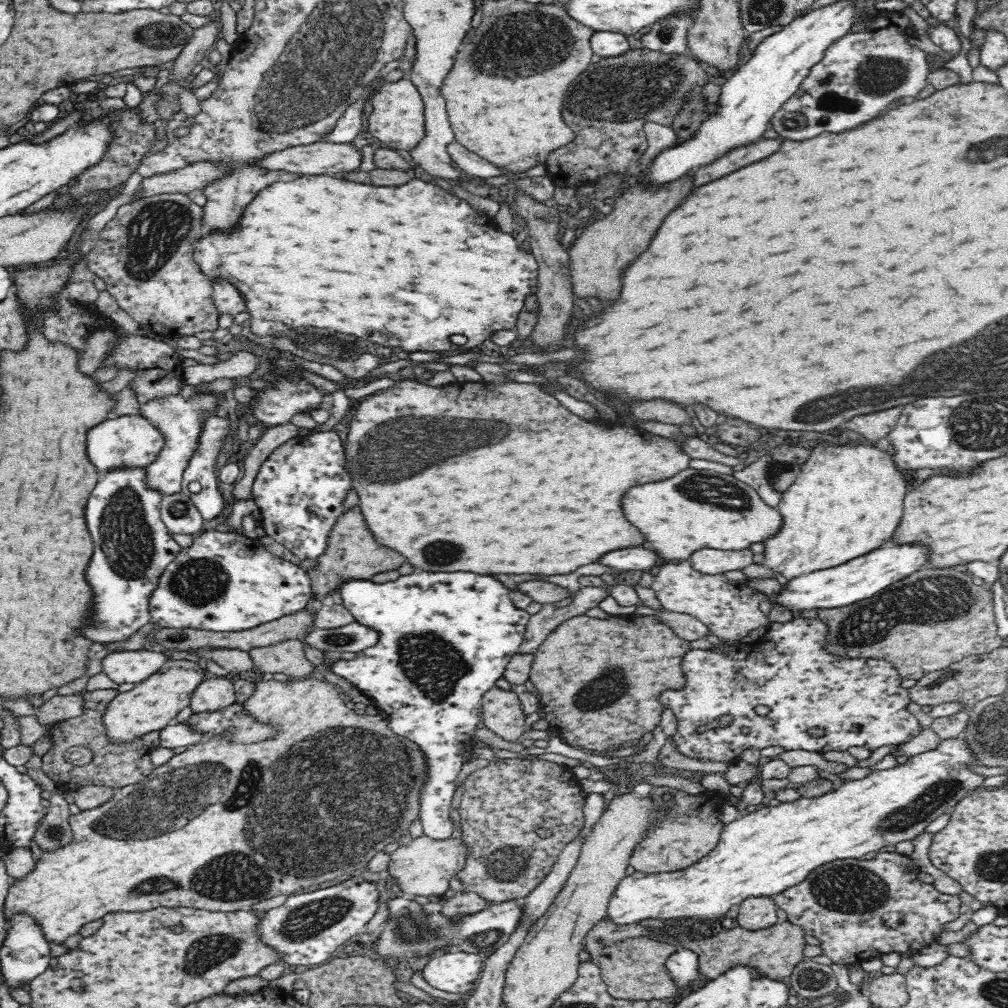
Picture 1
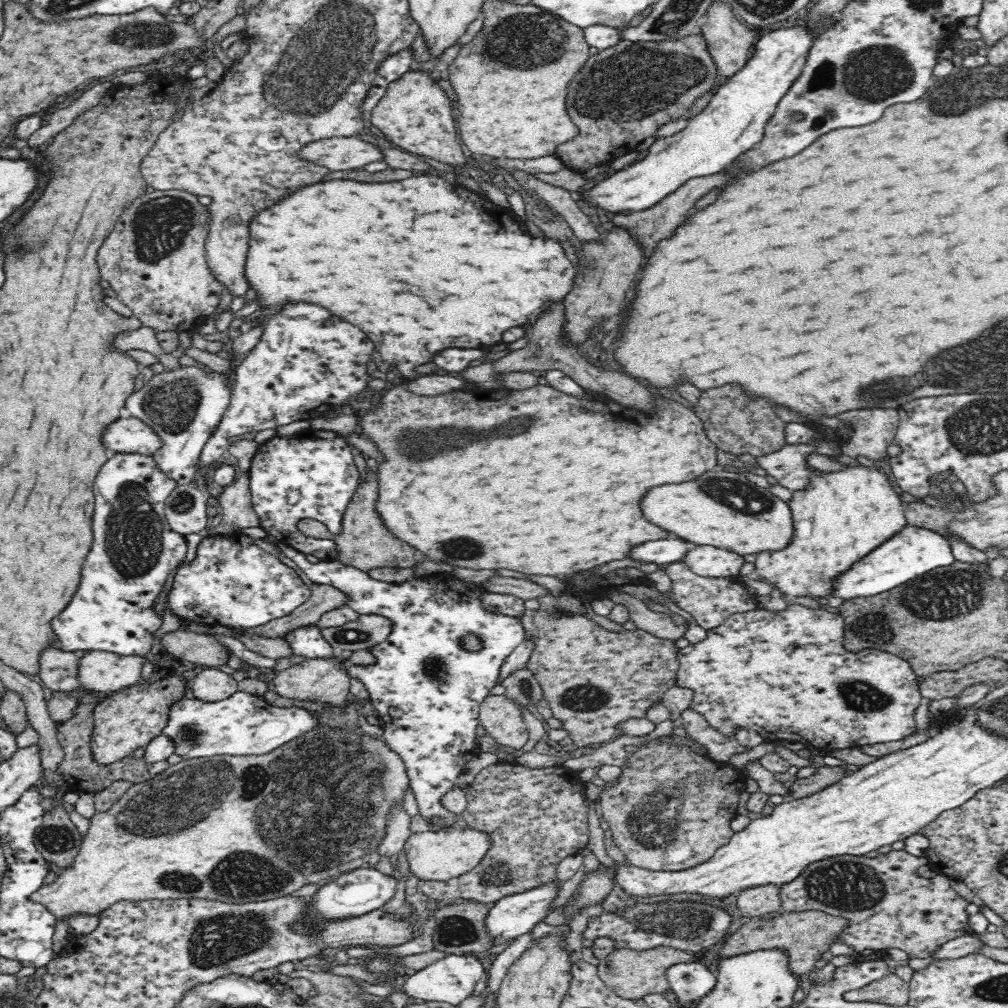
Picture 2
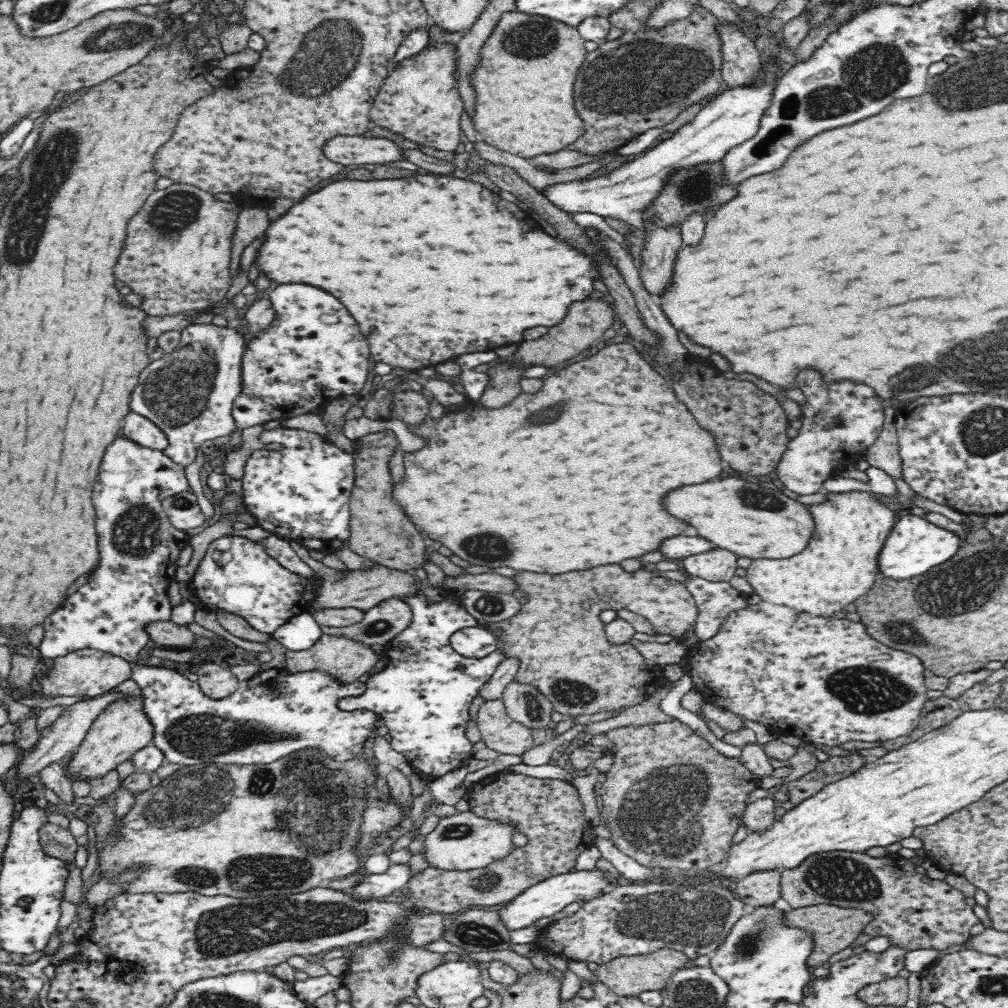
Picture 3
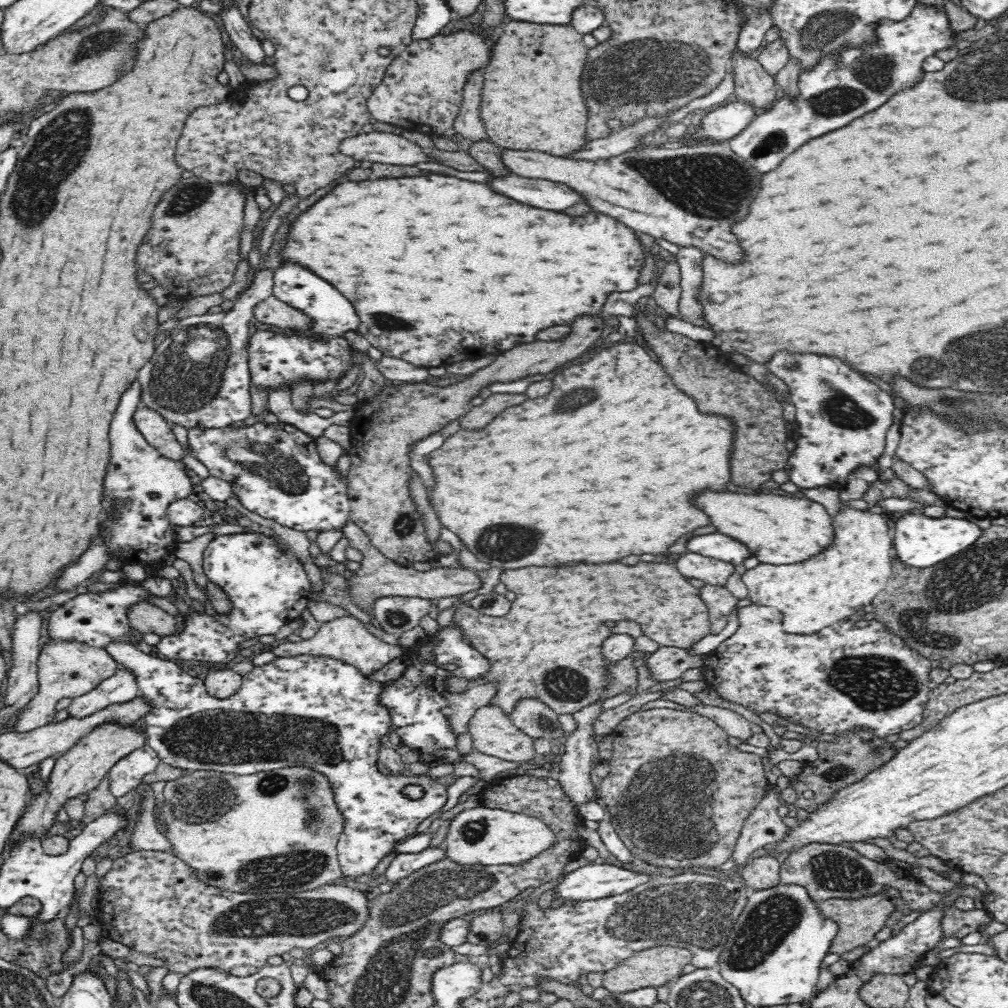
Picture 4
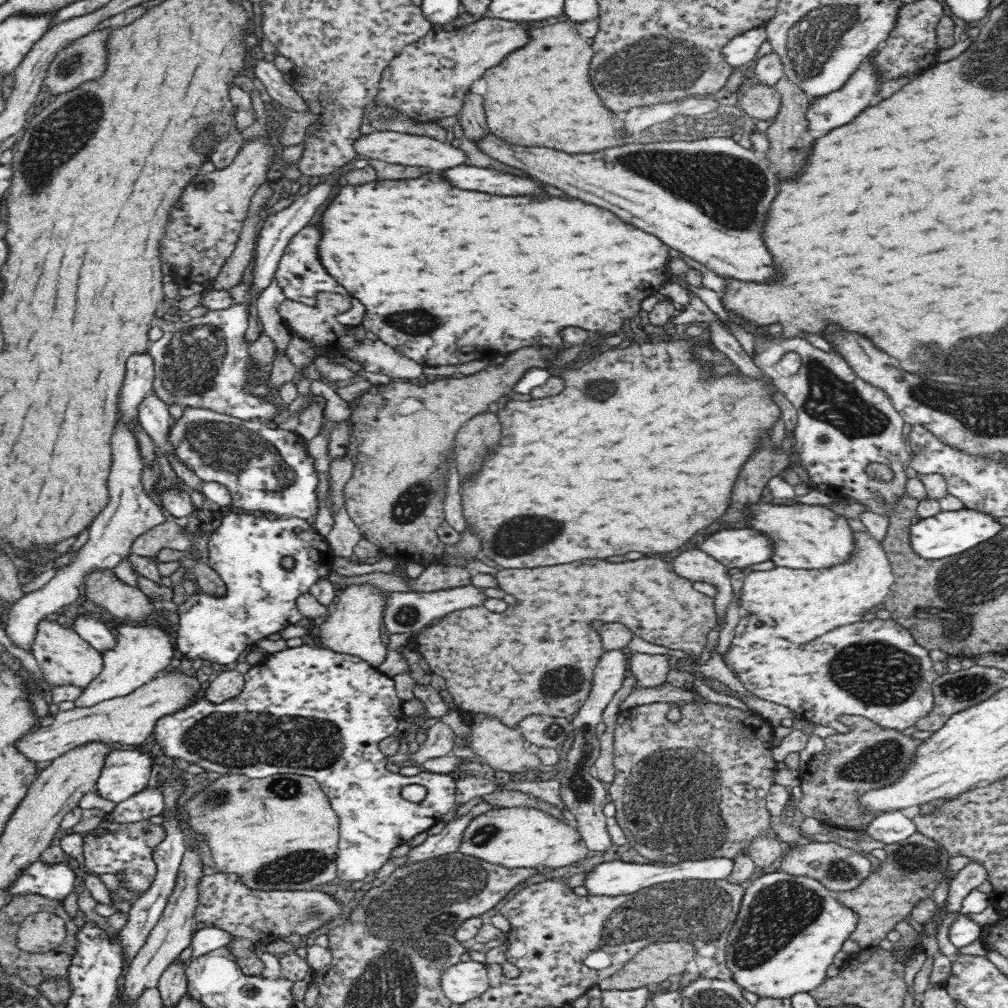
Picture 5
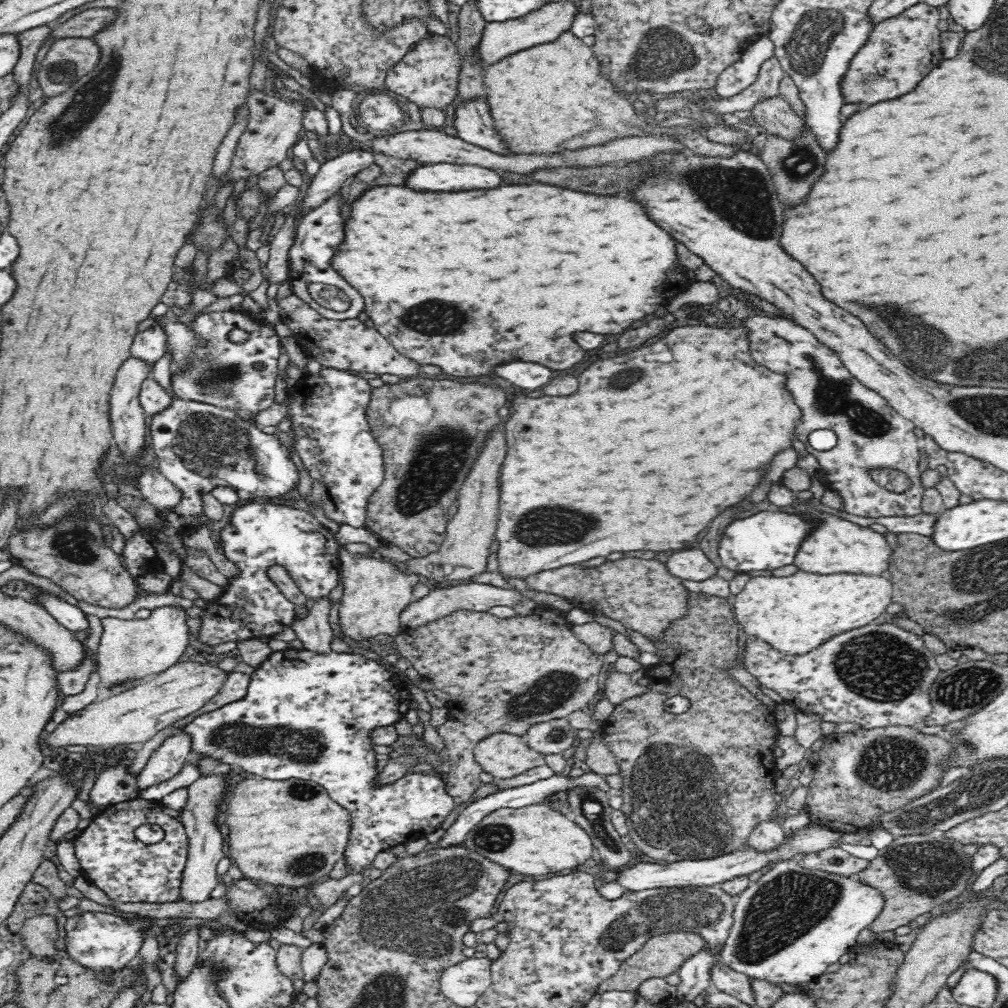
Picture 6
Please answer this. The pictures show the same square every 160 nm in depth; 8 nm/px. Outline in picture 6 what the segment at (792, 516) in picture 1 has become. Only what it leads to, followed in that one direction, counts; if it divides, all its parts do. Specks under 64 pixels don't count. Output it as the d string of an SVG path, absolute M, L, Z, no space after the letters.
M797 571L789 576L752 576L739 594L731 596L730 604L747 636L768 642L778 652L804 655L832 636L883 616L892 596L892 582L886 574L817 575Z

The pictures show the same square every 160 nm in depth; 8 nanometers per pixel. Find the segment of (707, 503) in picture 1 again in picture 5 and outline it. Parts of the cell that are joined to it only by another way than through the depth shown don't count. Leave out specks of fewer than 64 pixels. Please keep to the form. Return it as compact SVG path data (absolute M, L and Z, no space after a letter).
M762 502L748 506L750 529L767 536L773 554L772 563L778 567L815 570L831 568L848 561L855 550L853 530L844 515L816 504Z

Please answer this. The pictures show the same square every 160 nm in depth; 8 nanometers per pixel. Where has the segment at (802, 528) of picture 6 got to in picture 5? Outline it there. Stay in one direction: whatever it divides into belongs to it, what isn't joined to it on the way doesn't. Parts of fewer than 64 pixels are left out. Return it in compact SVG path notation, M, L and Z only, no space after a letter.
M720 530L704 538L697 548L718 560L726 569L746 569L752 564L771 560L773 547L767 536L756 530Z

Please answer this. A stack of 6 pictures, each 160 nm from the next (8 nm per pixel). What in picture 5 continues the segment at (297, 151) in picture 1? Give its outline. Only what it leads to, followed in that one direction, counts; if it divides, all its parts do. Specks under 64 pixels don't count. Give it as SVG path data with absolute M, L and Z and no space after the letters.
M388 130L362 134L353 142L353 147L356 154L368 156L368 158L378 158L378 160L384 160L390 164L404 164L404 166L428 166L434 170L446 170L452 166L460 166L466 160L466 153L452 147L450 141L439 142L426 136Z

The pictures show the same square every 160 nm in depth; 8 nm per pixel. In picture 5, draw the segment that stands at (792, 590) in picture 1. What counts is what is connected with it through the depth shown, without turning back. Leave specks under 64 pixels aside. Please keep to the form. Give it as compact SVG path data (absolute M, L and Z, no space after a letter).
M966 508L956 511L940 511L924 519L920 517L909 526L910 547L917 556L924 560L940 560L960 555L1003 530L1002 524L998 524L994 519L990 515Z

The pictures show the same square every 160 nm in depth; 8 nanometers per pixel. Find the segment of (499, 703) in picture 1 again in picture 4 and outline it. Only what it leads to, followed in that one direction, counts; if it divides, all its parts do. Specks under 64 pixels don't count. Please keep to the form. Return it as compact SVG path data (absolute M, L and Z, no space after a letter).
M488 704L478 708L467 724L467 732L473 740L473 749L483 754L490 754L510 762L527 762L535 753L534 742L531 736L522 732L509 717L509 713L495 704Z

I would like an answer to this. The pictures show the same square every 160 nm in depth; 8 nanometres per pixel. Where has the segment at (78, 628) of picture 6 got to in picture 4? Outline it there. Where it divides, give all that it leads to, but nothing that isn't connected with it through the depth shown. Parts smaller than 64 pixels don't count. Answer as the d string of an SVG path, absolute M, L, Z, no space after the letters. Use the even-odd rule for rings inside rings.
M116 641L108 644L106 651L120 664L120 666L128 669L134 679L136 679L136 686L138 688L138 697L144 699L144 703L150 707L150 710L144 714L144 722L146 723L145 734L148 737L147 745L151 746L160 757L162 763L180 768L188 771L196 770L214 770L218 772L234 773L235 775L247 775L254 774L262 771L272 771L278 768L284 768L286 766L309 766L310 768L316 768L318 772L325 774L330 781L331 787L334 788L334 795L336 795L335 803L338 810L342 813L344 823L344 830L341 832L339 841L337 842L337 857L340 861L340 866L343 872L343 876L353 876L357 879L362 879L368 876L376 864L389 854L392 850L392 844L396 844L398 840L402 840L404 836L412 834L412 831L416 830L421 822L424 822L428 816L434 814L436 810L440 810L447 800L446 787L439 784L437 781L432 781L429 776L415 775L406 776L400 778L394 775L384 775L378 771L376 762L380 750L380 739L385 738L385 735L391 731L392 723L390 723L390 713L386 707L378 703L378 694L382 692L382 683L372 680L364 675L360 674L360 671L356 667L350 664L343 664L340 660L332 660L330 658L318 658L314 656L296 656L294 658L276 658L274 662L270 664L264 664L263 666L255 666L253 670L241 677L242 684L240 688L229 697L225 699L216 698L212 696L205 688L202 676L192 677L185 669L176 665L172 660L163 658L156 655L154 652L150 652L145 648L135 648L130 643L123 641ZM416 785L422 787L422 798L410 799L404 795L405 786Z

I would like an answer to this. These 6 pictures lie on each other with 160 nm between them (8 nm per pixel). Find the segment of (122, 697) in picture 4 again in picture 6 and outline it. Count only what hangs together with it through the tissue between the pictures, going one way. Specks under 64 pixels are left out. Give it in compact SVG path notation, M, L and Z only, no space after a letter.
M164 606L156 608L146 619L120 619L115 617L102 618L103 632L98 646L97 671L100 675L102 686L108 690L121 690L127 682L140 682L150 675L158 674L170 666L179 663L180 657L188 646L190 630L186 626L186 612L182 608Z

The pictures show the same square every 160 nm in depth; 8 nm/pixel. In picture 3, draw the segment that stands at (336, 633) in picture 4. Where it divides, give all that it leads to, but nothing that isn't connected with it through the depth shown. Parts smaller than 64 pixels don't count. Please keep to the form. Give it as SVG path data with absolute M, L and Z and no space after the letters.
M322 634L320 640L308 650L302 652L286 652L286 673L299 673L306 671L320 671L328 675L332 675L336 683L340 685L350 684L357 681L360 676L367 673L372 666L376 665L380 660L385 659L385 652L376 654L370 649L370 645L358 643L346 639L346 637L337 637Z

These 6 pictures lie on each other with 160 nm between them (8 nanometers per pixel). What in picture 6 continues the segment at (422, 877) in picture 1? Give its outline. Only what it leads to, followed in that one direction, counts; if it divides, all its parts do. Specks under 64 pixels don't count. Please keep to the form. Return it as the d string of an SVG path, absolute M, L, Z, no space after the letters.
M545 804L529 805L516 809L500 808L500 810L491 812L468 833L461 846L481 854L510 871L516 870L516 872L528 874L528 876L552 875L552 872L562 872L562 870L574 868L574 866L586 862L594 852L588 833L574 823L571 816L564 816L560 810L551 810Z

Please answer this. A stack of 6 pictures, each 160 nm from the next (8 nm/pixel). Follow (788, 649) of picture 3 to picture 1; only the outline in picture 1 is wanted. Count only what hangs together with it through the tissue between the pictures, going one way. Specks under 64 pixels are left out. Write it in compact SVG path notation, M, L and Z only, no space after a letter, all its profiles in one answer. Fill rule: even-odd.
M794 616L792 621L786 623L772 623L769 622L765 627L752 630L750 634L747 634L743 639L737 641L728 641L728 646L721 646L718 648L720 652L711 652L710 650L693 649L688 652L683 659L682 671L686 677L686 684L683 689L674 690L668 689L662 692L660 701L663 707L666 707L674 712L676 717L676 734L674 736L667 736L670 739L670 743L678 749L678 752L682 753L684 757L694 758L696 760L711 760L712 762L726 762L730 764L732 762L740 760L742 753L749 748L756 748L762 750L762 748L768 748L768 746L780 746L783 751L789 750L807 750L810 752L817 752L819 754L823 752L844 752L851 746L866 747L871 753L881 746L896 745L900 746L910 739L913 739L923 728L918 723L916 716L906 709L906 704L910 702L908 698L908 691L906 688L900 687L900 675L898 671L893 668L888 662L884 660L864 660L858 658L858 660L843 660L836 656L831 656L825 652L824 644L826 644L826 625L820 621L820 619L810 618L802 619L799 616ZM758 704L764 704L767 706L768 712L766 715L758 715L756 713L756 706ZM724 716L732 716L731 722L723 727L715 727L710 730L704 730L704 732L698 733L700 726L706 726L710 722ZM810 728L824 728L826 734L820 738L811 736L808 732Z

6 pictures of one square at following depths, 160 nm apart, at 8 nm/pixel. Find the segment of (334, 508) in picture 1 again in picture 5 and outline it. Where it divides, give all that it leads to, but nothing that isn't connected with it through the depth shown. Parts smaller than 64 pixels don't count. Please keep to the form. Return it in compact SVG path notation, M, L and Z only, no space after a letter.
M203 408L183 409L182 417L172 422L169 441L177 458L187 464L203 481L218 482L230 491L230 508L242 508L246 513L262 512L278 520L296 517L309 520L318 514L316 494L318 473L314 459L308 452L306 441L296 432L279 427L270 428L263 420L240 420Z

